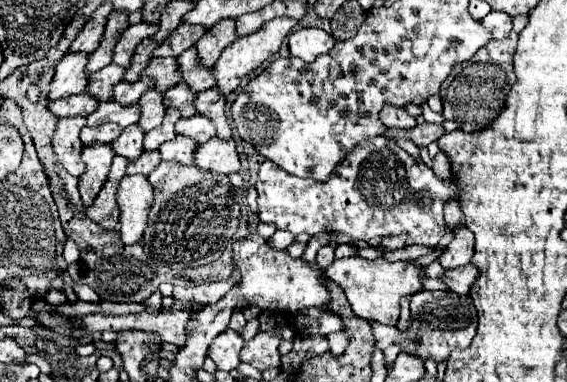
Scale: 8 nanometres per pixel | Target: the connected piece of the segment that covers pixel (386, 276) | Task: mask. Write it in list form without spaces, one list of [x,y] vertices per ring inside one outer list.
[[[356,255],[356,257],[336,259],[326,269],[326,275],[330,275],[330,279],[334,279],[344,289],[348,303],[352,305],[352,311],[358,317],[380,321],[380,323],[398,323],[398,317],[400,317],[398,297],[420,291],[422,289],[420,277],[424,275],[424,271],[406,261],[396,261],[396,263],[384,261],[384,259],[368,261]]]

